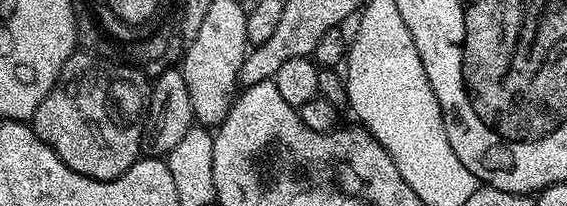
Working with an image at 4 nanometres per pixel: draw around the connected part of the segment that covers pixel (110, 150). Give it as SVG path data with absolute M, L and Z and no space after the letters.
M74 53L55 85L33 114L34 133L75 173L92 179L114 179L137 162L143 151L150 80L136 66L112 67L100 58Z

